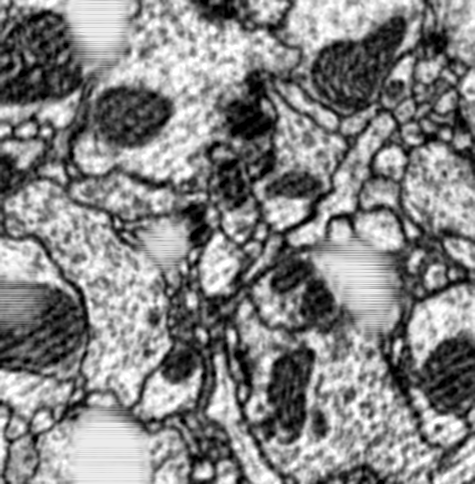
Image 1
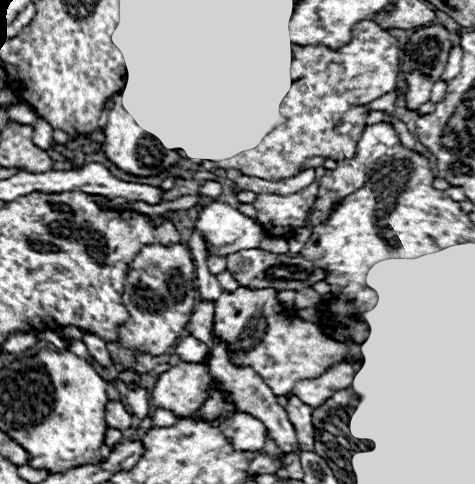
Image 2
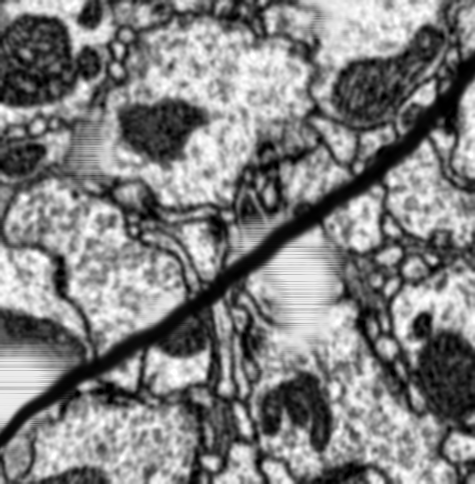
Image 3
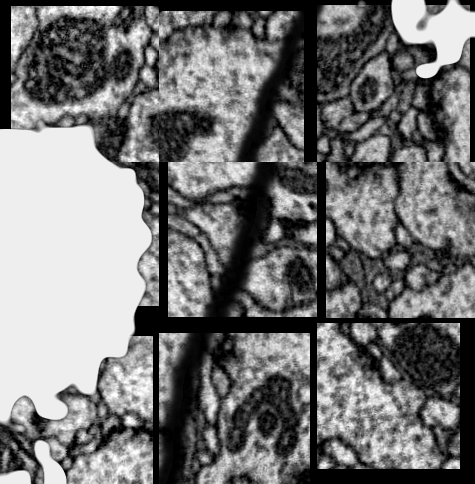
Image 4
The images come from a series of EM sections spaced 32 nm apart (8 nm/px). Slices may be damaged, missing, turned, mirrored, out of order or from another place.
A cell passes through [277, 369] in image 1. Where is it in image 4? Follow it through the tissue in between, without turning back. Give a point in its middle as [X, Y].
[265, 435]

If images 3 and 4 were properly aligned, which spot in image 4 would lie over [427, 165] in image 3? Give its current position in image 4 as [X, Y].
[436, 166]

